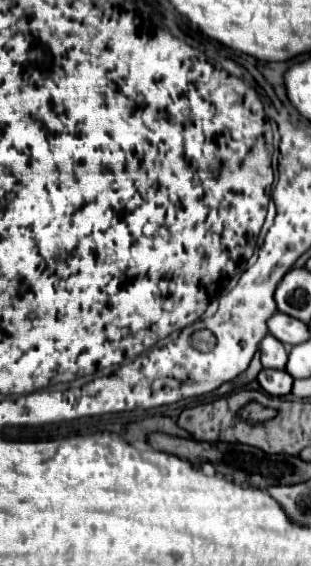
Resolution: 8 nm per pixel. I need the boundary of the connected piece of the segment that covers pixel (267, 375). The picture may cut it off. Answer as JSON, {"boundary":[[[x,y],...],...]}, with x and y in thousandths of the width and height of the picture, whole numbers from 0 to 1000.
{"boundary":[[[846,652],[826,673],[865,698],[891,698],[891,701],[923,698],[942,684],[942,666],[904,652]]]}

